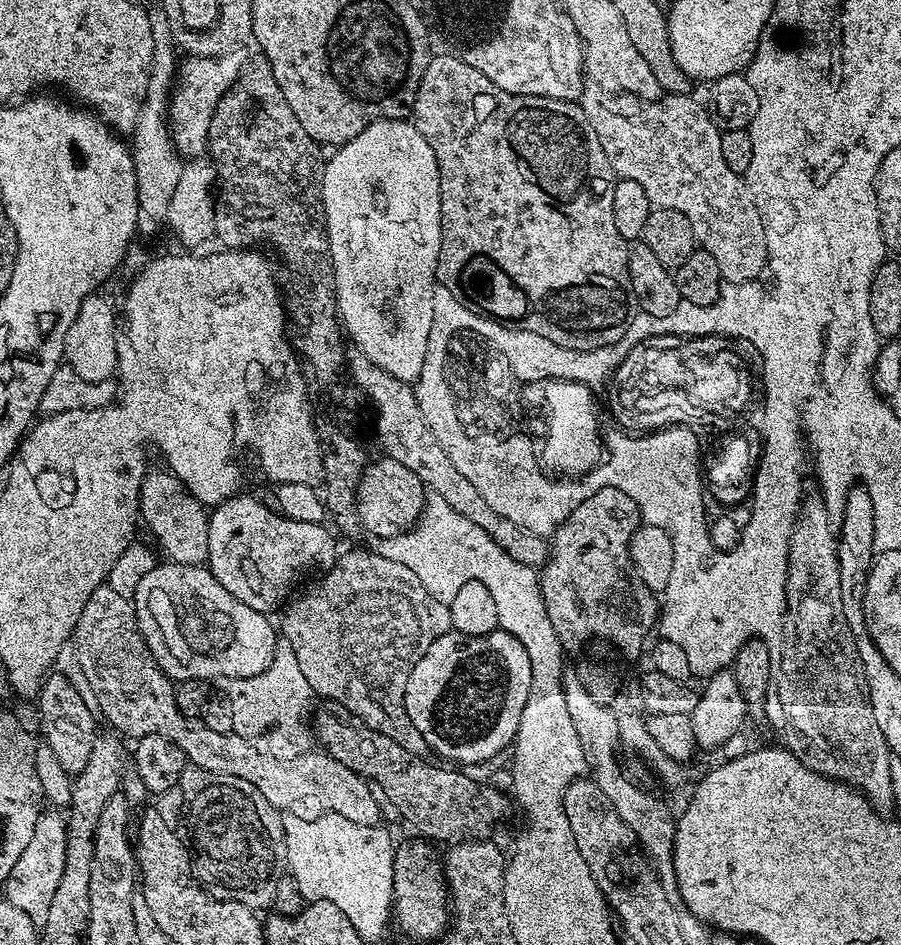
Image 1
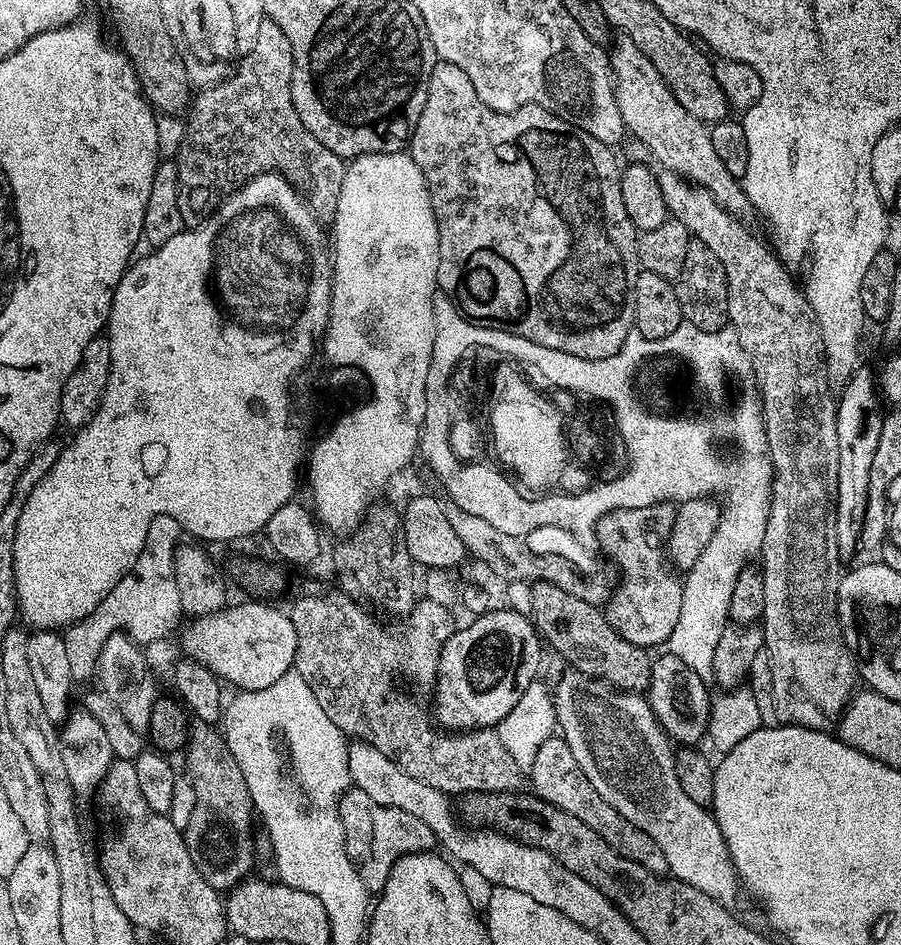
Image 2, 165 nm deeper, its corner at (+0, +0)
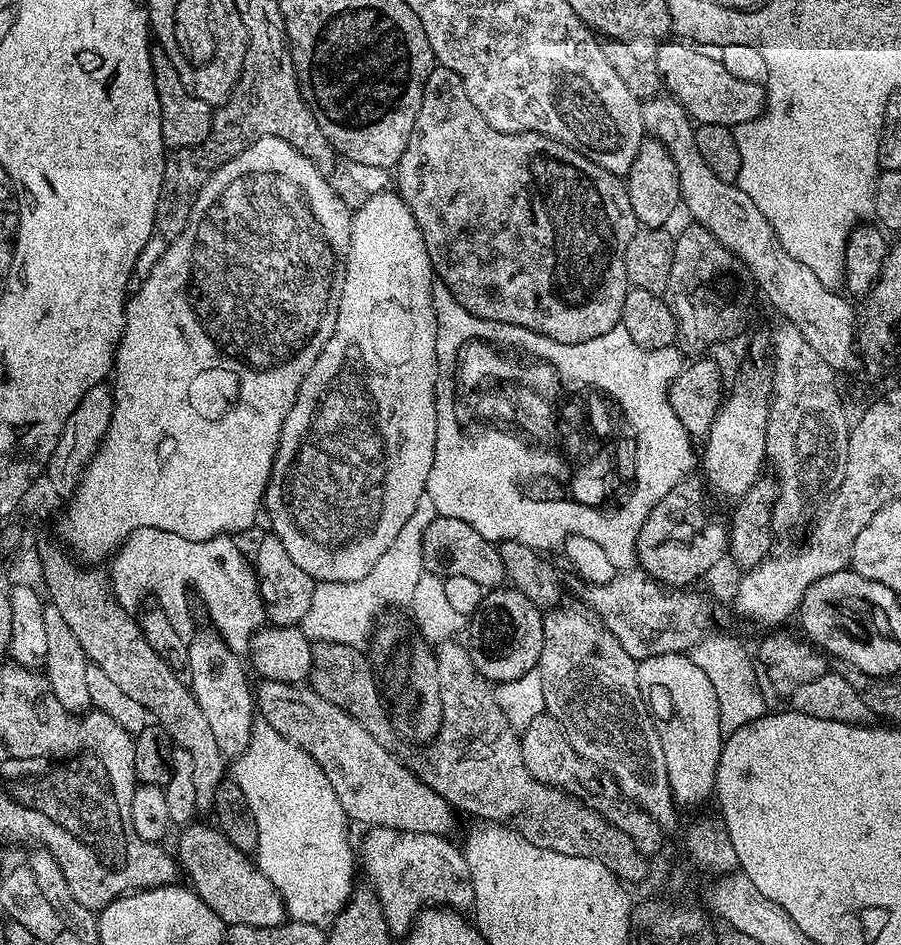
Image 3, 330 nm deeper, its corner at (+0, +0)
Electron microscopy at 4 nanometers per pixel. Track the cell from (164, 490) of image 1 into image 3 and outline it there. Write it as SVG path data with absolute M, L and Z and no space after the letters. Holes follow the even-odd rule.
M215 631L195 633L194 638L188 640L188 666L187 675L192 675L190 687L192 696L202 706L202 714L206 714L206 722L210 722L210 731L214 733L214 739L218 746L223 750L225 757L235 758L241 756L250 746L252 737L252 726L254 723L254 688L248 685L249 669L245 661L235 652L228 648L227 642L220 638Z

